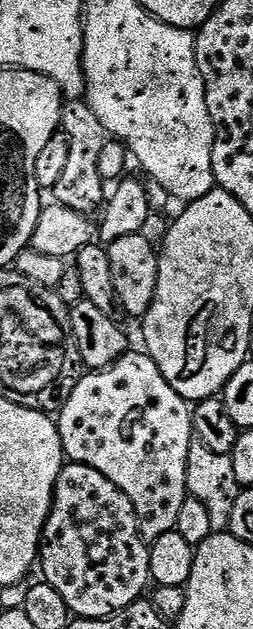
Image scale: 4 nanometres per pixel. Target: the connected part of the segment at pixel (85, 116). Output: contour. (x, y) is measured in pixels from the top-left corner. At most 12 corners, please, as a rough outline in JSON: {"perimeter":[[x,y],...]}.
{"perimeter":[[87,100],[68,101],[62,131],[70,160],[55,204],[99,214],[98,169],[110,140]]}

